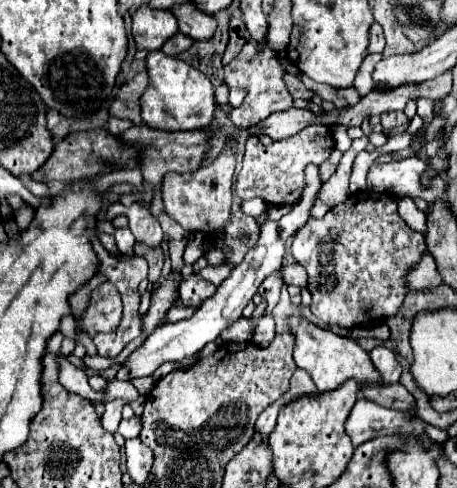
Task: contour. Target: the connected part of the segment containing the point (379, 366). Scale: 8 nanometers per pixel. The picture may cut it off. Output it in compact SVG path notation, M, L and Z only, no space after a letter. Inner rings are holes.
M376 346L372 352L370 352L370 358L372 358L372 364L376 366L376 370L380 372L382 380L392 384L392 382L398 382L400 380L400 374L402 374L402 364L398 362L396 358L396 352L388 346Z

